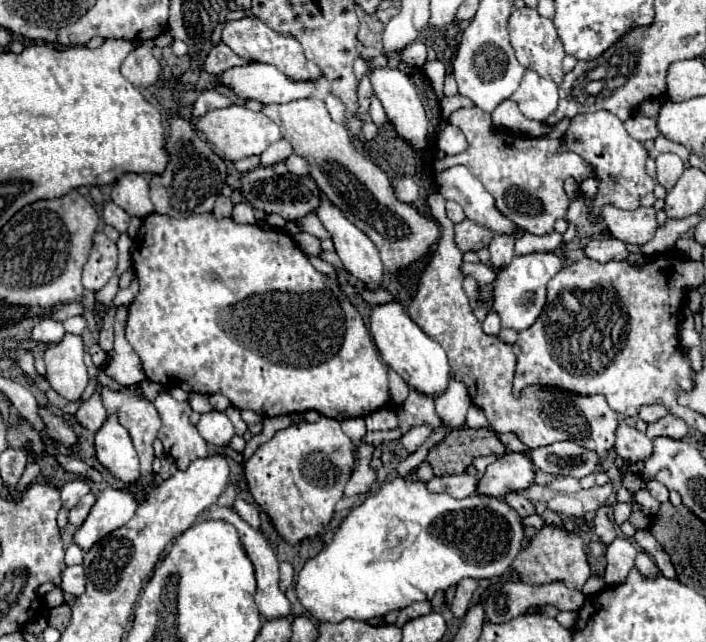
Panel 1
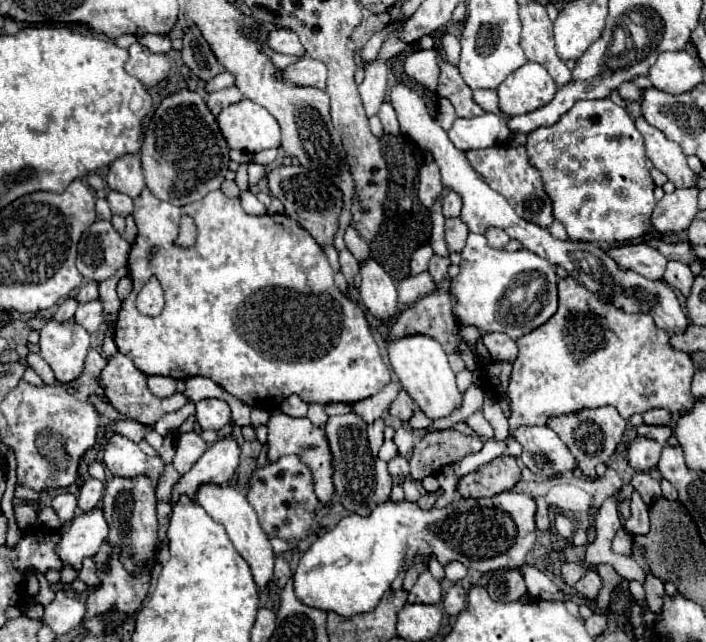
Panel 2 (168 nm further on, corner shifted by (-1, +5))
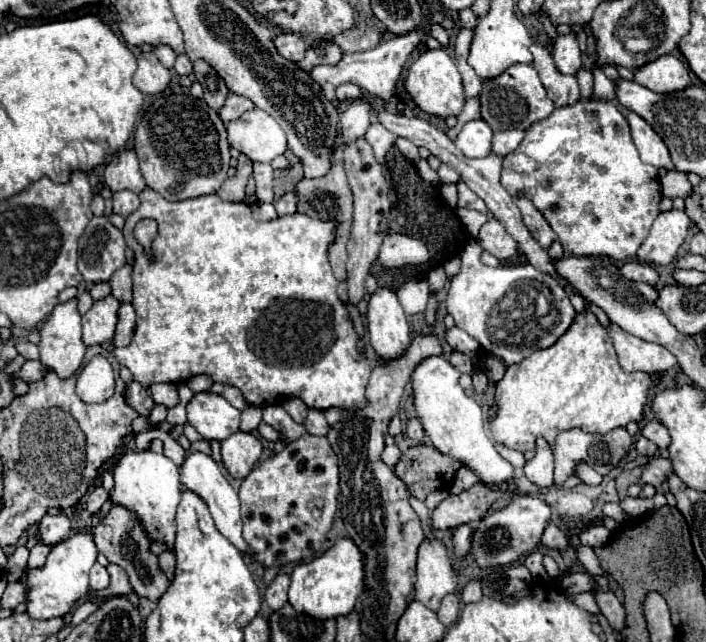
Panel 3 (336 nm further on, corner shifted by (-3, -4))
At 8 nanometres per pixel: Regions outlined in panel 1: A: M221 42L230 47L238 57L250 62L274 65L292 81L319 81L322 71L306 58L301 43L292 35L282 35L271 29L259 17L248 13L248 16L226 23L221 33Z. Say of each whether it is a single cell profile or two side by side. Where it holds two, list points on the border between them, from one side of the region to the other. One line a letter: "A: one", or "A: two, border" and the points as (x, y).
A: one

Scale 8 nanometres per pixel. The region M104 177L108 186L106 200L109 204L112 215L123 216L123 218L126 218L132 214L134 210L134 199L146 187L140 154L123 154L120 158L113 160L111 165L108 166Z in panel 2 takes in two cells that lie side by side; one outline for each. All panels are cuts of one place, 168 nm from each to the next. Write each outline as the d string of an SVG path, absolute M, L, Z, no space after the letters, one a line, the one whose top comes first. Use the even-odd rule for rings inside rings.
M123 154L111 162L104 174L107 190L124 192L131 199L146 187L140 154Z
M107 190L106 196L112 215L126 218L132 214L134 210L134 199L131 199L126 193L118 192L117 190Z

